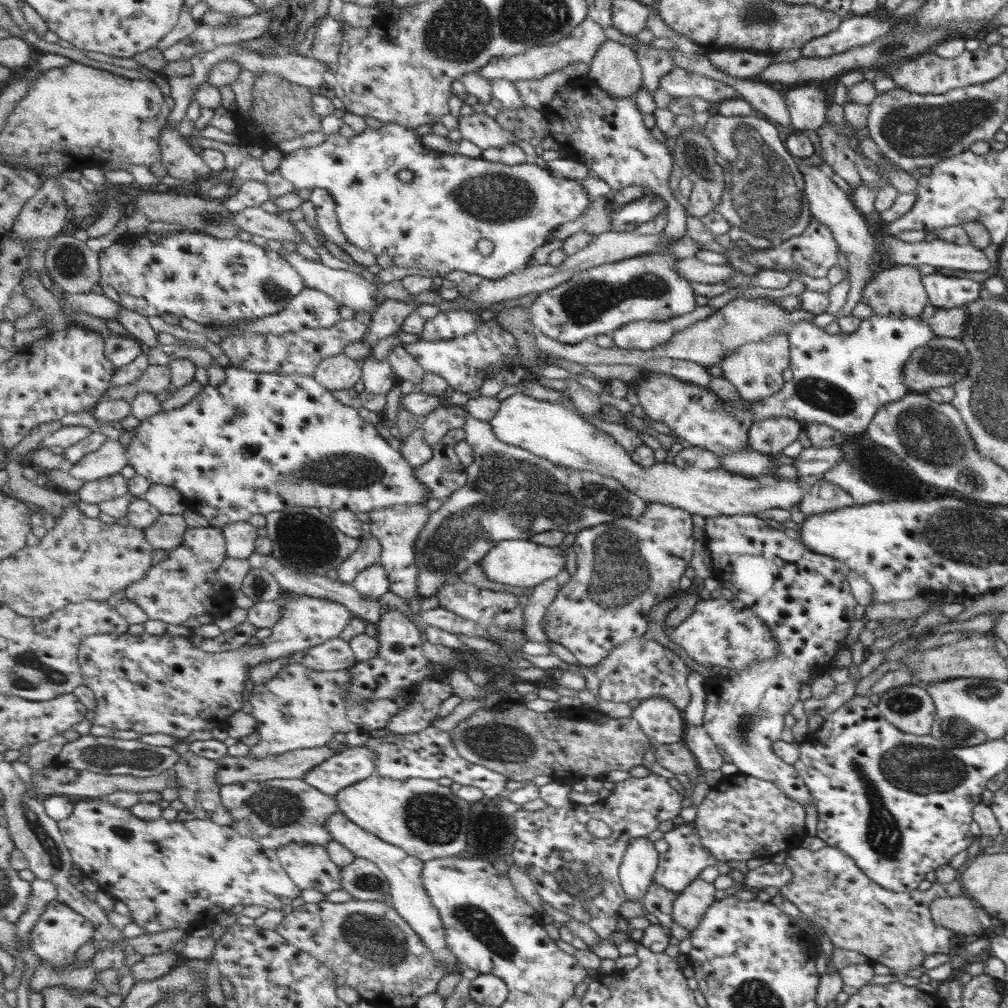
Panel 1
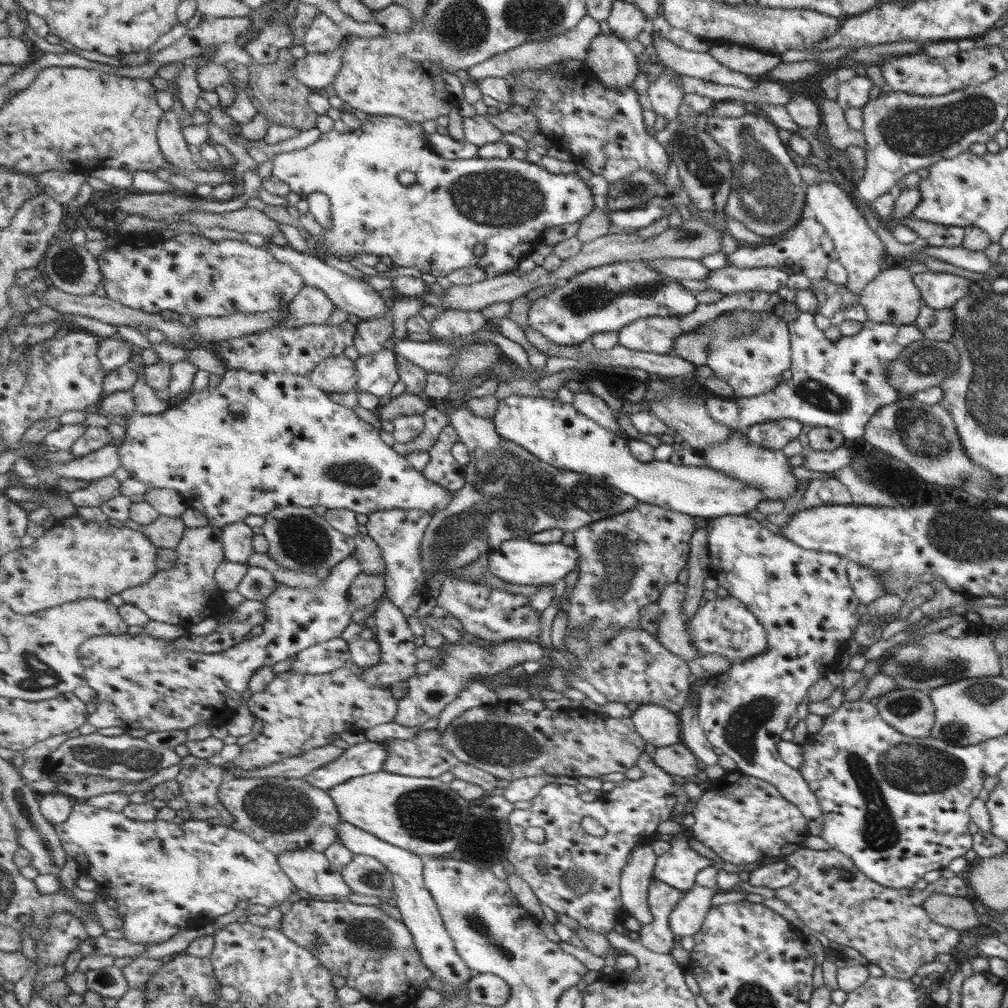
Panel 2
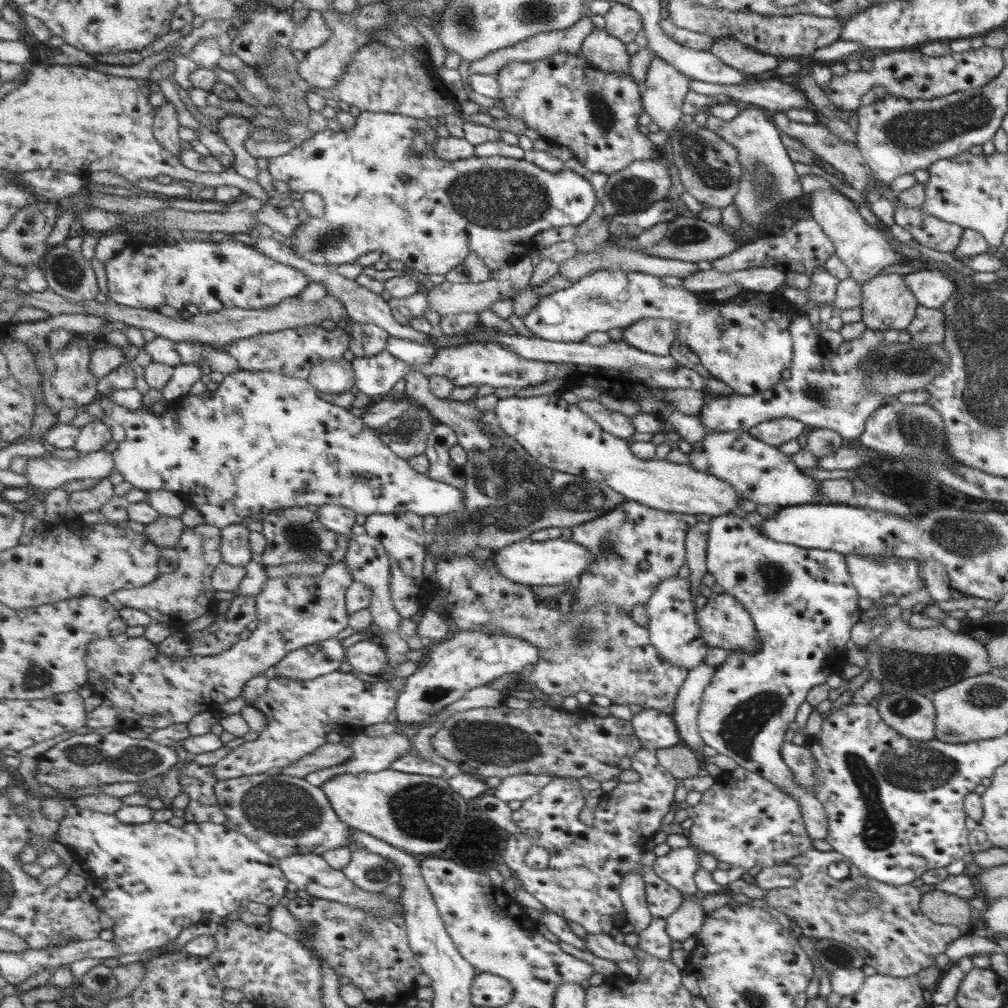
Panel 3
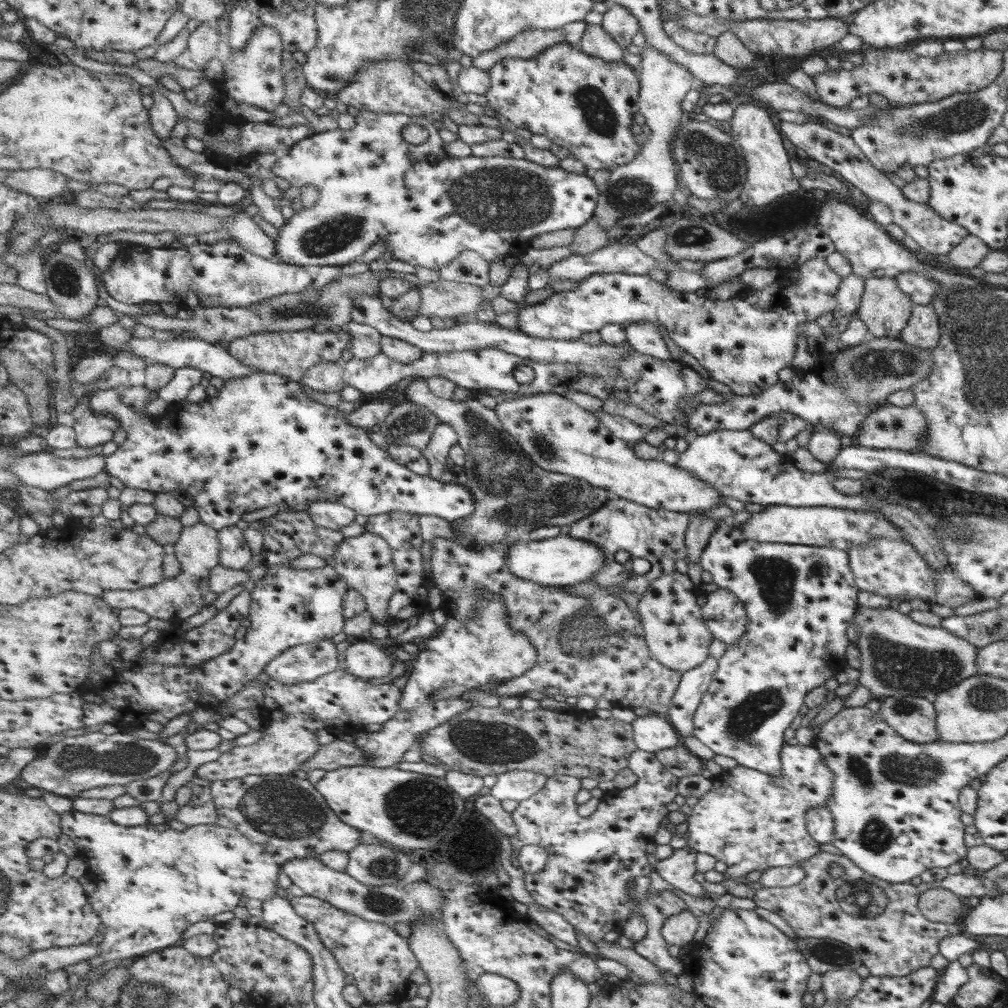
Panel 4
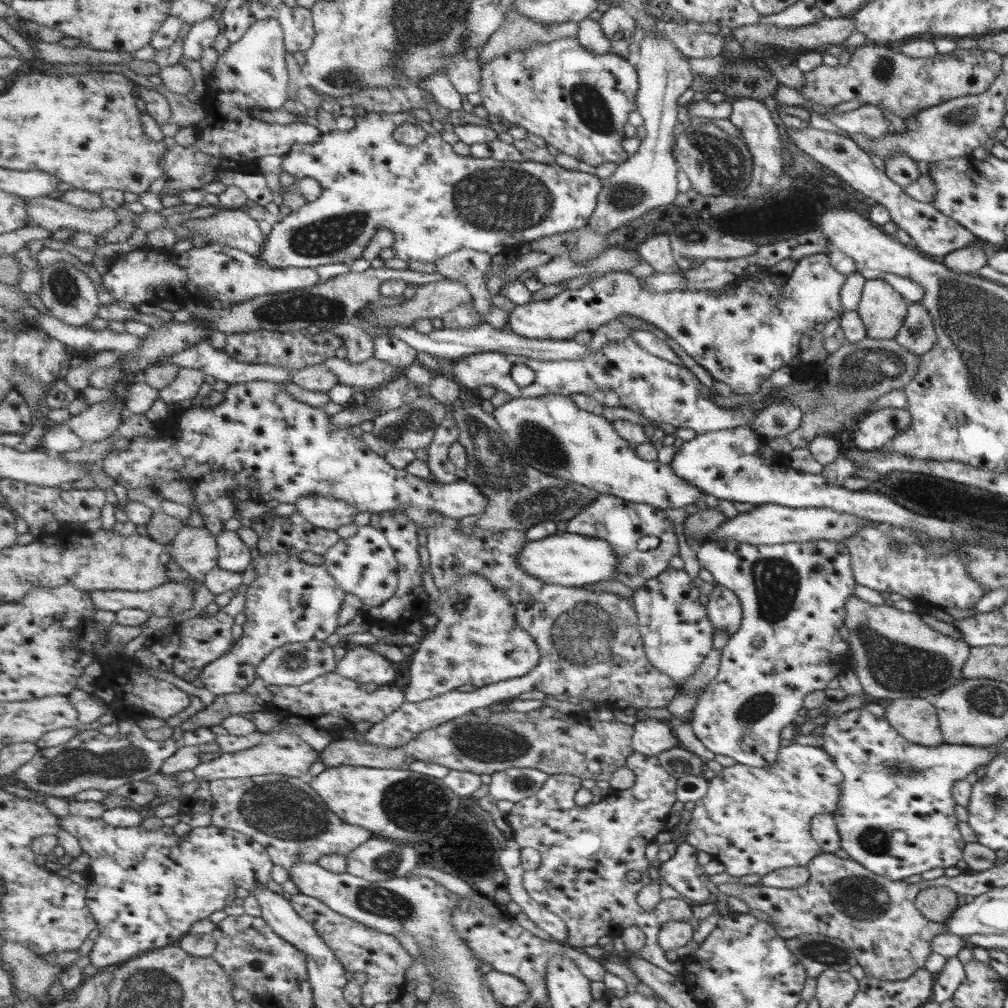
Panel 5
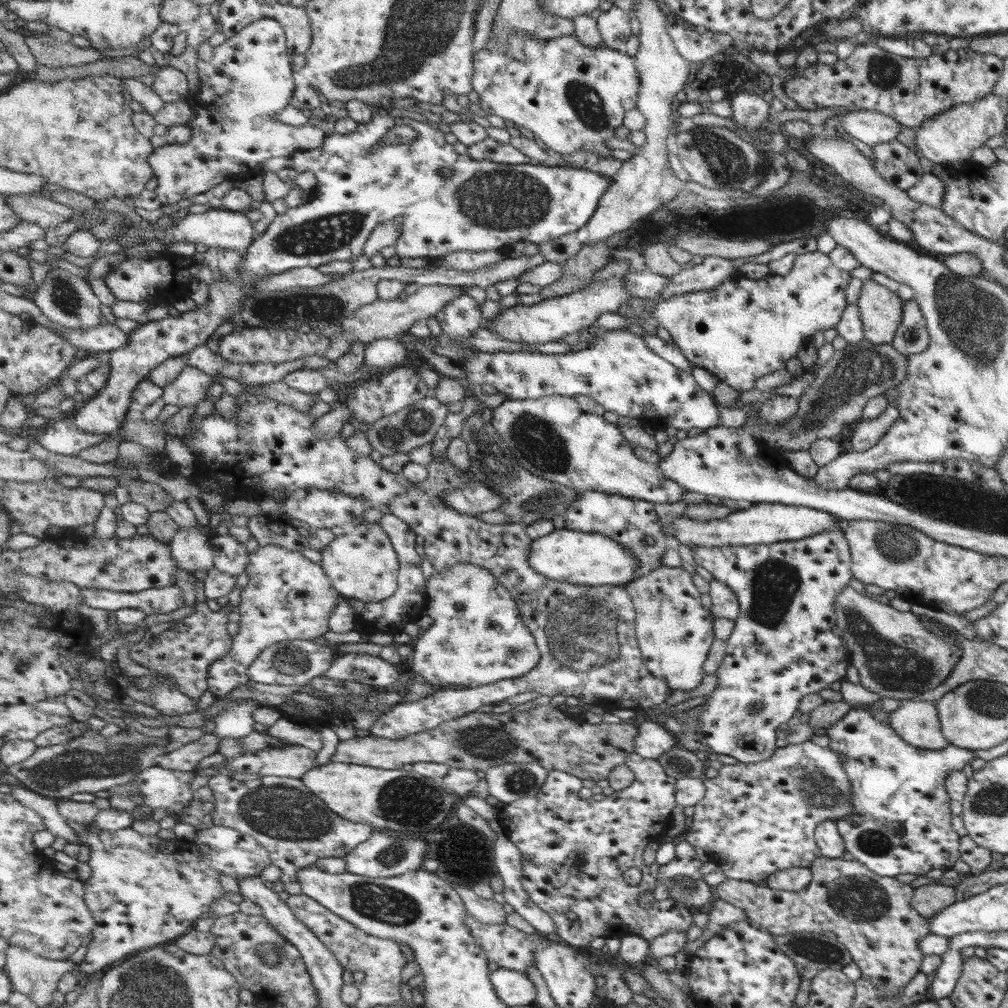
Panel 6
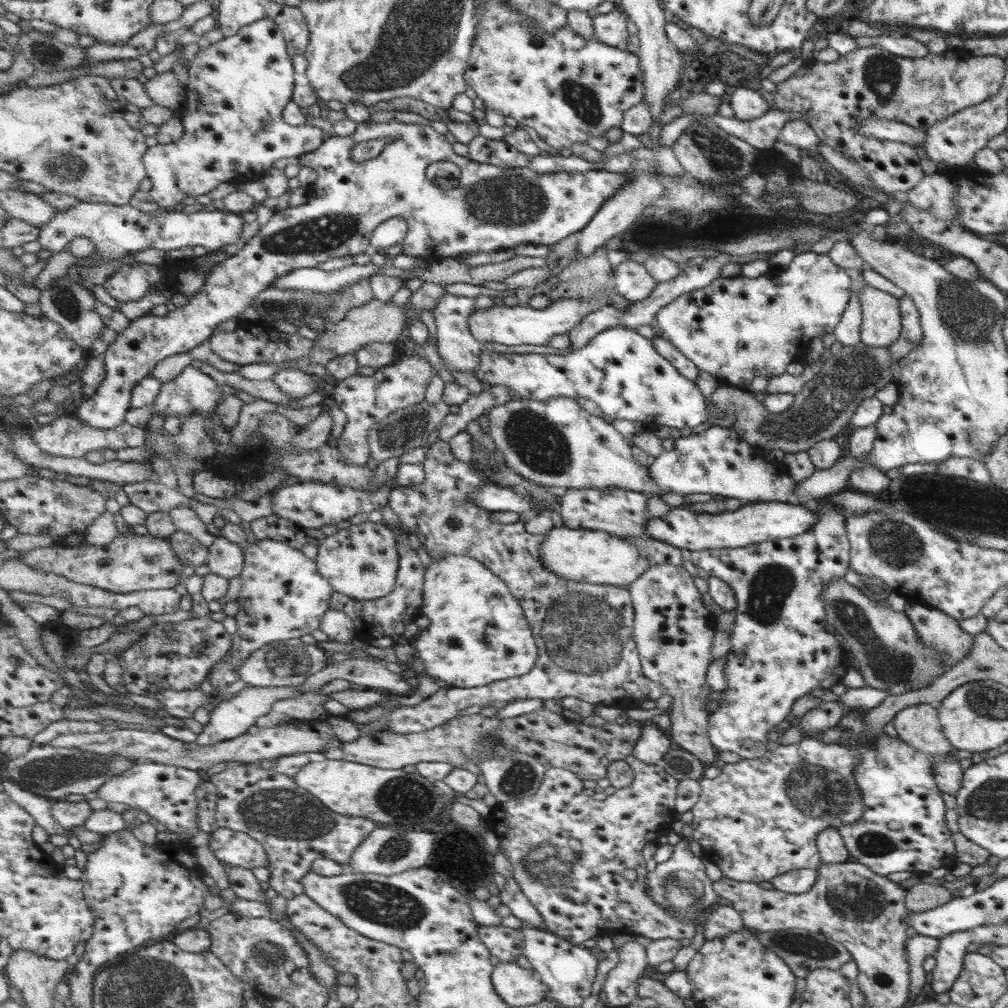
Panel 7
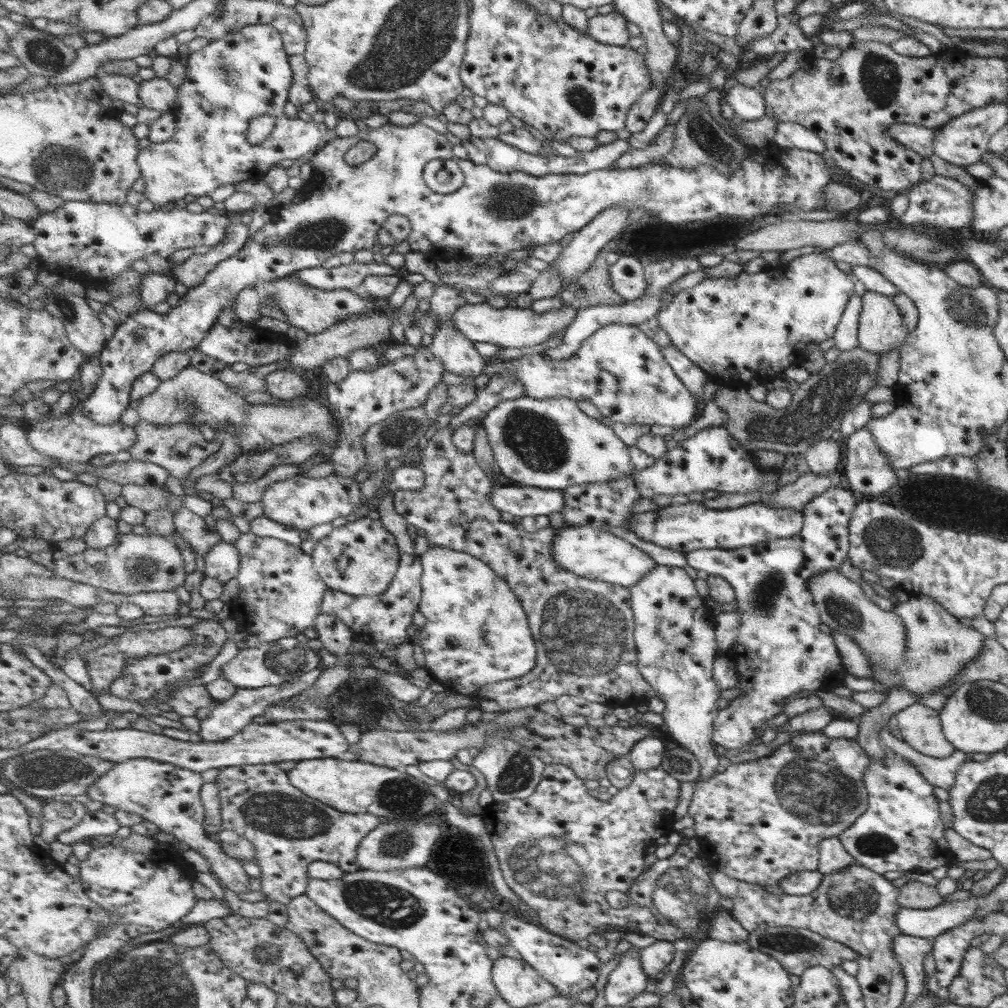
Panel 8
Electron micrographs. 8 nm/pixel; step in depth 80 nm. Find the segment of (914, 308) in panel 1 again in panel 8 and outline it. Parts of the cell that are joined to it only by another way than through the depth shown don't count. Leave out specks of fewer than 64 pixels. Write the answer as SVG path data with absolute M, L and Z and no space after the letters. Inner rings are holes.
M865 291L860 296L860 303L856 336L858 346L878 355L897 350L909 334L892 298Z

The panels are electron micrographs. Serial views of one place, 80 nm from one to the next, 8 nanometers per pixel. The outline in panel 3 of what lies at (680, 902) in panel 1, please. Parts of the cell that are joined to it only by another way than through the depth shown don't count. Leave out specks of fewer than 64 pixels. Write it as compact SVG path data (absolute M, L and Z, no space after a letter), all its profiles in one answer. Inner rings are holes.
M685 901L684 904L668 919L667 934L673 942L680 944L695 938L703 929L708 913L699 902Z

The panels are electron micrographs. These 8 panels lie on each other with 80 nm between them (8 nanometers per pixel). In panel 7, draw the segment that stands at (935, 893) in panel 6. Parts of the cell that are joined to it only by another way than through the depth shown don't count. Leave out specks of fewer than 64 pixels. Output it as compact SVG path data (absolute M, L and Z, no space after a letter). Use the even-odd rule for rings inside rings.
M920 881L906 889L903 906L910 912L926 912L952 900L951 892L942 885L931 885Z

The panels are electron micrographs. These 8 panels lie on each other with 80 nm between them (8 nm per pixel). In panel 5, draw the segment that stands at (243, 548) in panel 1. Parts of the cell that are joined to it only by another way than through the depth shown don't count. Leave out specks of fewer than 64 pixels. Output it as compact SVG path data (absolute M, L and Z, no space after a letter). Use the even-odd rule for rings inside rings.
M223 530L216 536L220 549L219 568L233 573L241 573L253 563L251 547L238 535L237 531Z

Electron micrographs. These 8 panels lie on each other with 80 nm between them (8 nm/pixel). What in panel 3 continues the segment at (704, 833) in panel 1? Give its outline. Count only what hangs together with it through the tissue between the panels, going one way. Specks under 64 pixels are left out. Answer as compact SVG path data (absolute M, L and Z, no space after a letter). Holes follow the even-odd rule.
M737 767L721 771L709 790L702 794L699 803L689 809L693 822L689 829L691 844L729 866L712 872L713 882L724 889L733 880L746 878L747 870L753 866L763 868L787 864L792 856L813 849L798 802L780 788L767 777L759 777L752 771Z

